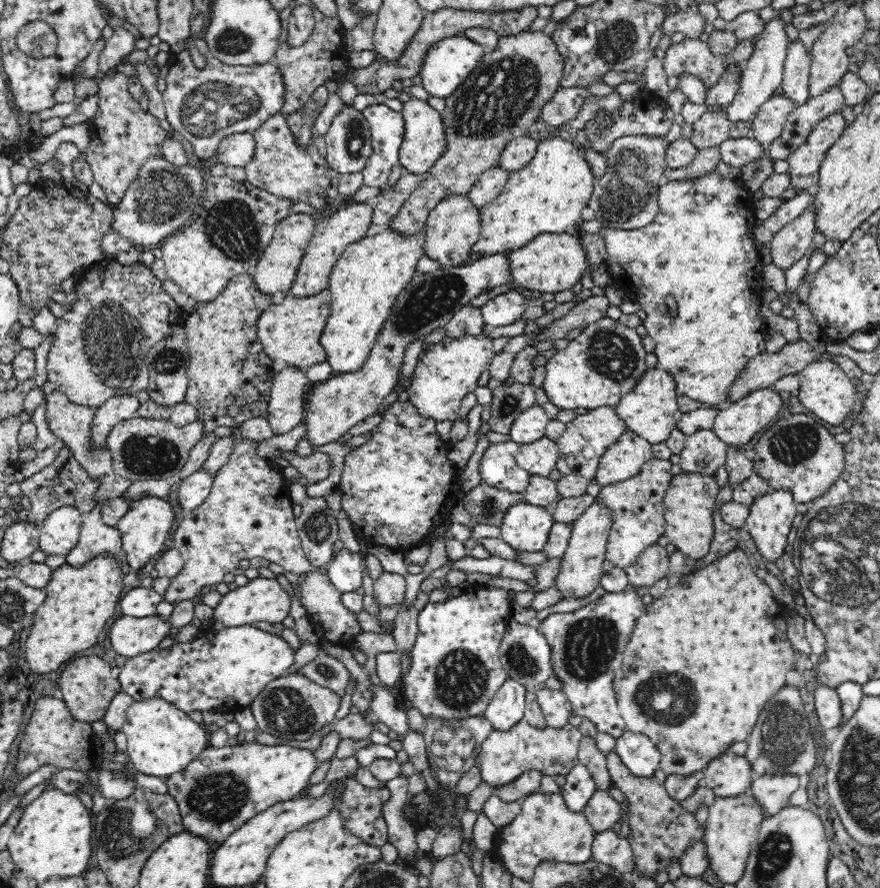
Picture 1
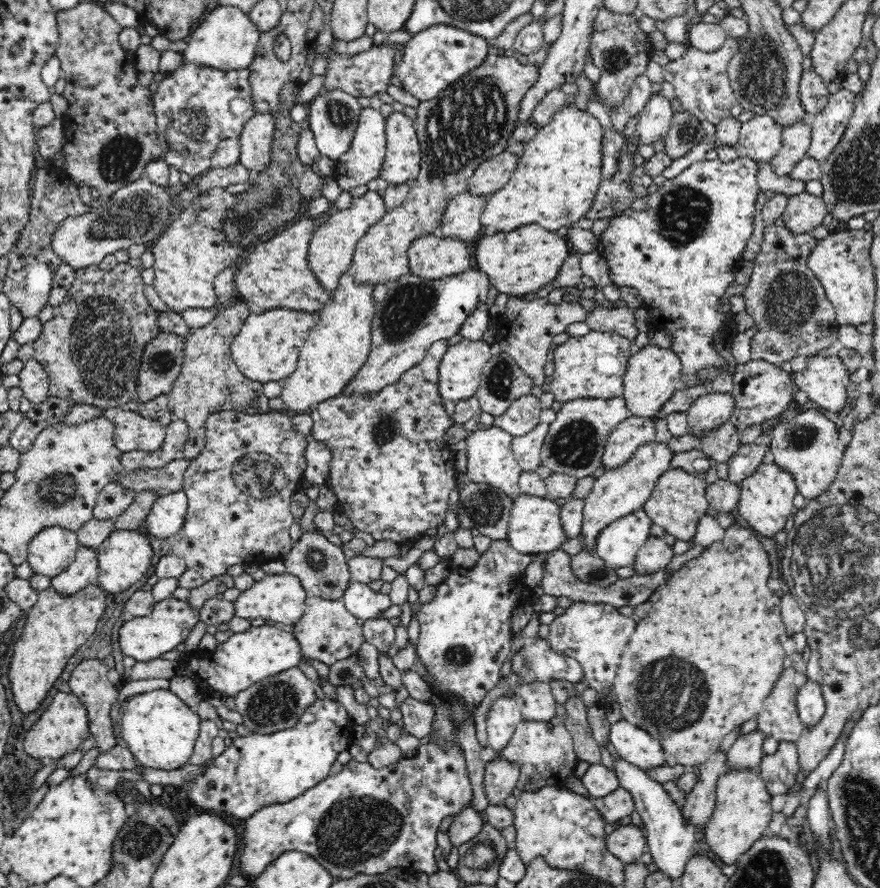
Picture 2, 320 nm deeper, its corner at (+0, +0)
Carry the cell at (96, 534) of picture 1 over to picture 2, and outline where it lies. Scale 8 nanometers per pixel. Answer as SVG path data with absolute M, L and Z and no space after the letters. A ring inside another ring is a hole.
M81 546L76 552L75 560L64 572L51 578L50 588L61 596L72 596L90 586L96 585L98 578L97 552Z

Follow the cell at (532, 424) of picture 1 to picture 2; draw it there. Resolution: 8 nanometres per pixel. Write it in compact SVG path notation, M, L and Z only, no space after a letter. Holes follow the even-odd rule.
M526 394L518 397L502 414L494 417L493 425L510 433L513 437L522 436L538 426L542 404L536 396Z

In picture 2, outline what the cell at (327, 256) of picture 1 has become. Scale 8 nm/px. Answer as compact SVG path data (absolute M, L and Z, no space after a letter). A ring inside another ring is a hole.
M368 191L360 198L352 200L346 210L337 211L315 229L309 244L308 262L326 290L335 291L341 276L351 272L351 262L358 240L368 232L371 226L384 218L387 210L382 193Z

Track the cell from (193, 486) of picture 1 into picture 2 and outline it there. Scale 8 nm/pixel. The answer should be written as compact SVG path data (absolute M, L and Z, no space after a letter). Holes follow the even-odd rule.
M180 489L158 497L144 518L144 534L150 539L167 539L181 530L188 508L188 497Z

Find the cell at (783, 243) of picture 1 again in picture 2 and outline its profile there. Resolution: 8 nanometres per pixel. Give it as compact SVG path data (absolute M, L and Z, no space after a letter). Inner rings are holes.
M802 192L788 198L780 223L794 234L806 234L822 224L827 211L822 197Z

